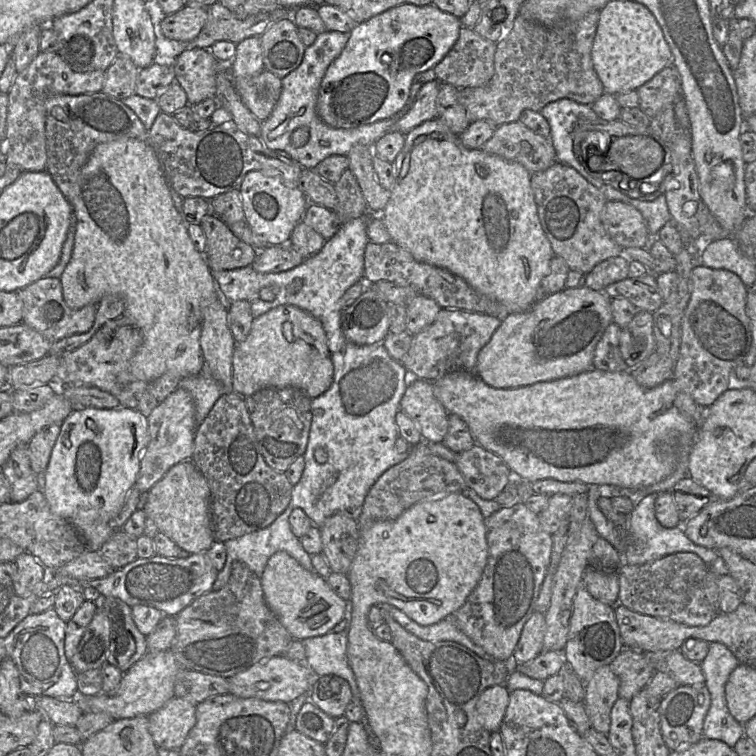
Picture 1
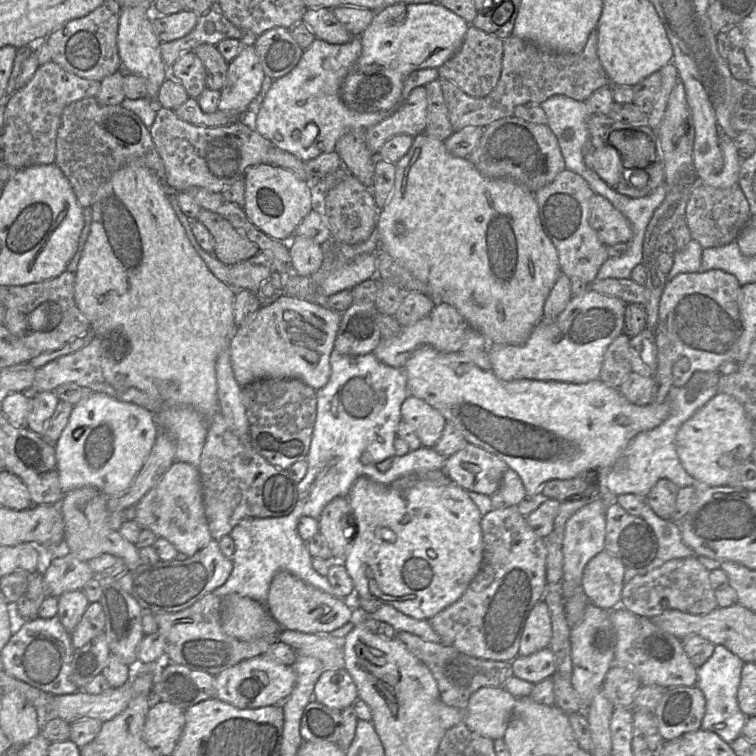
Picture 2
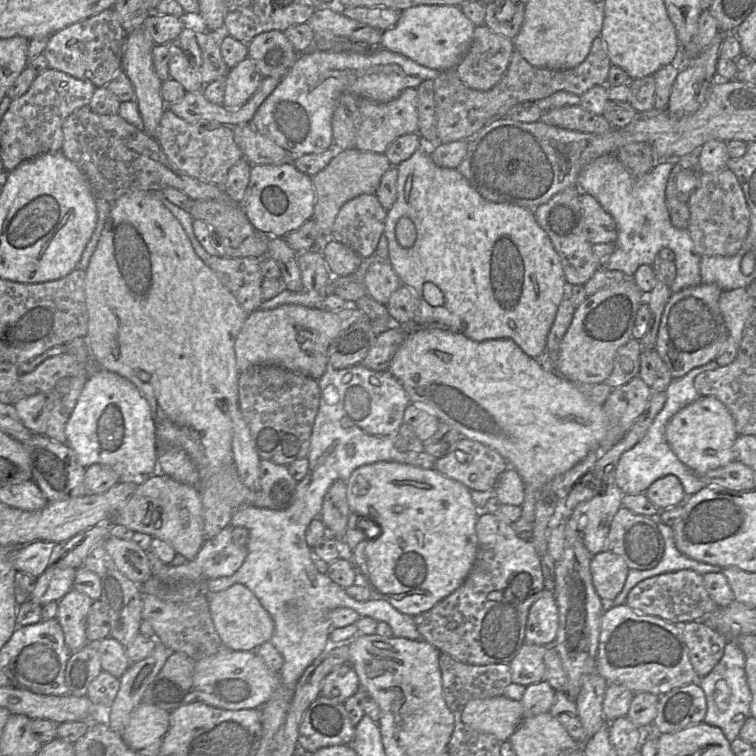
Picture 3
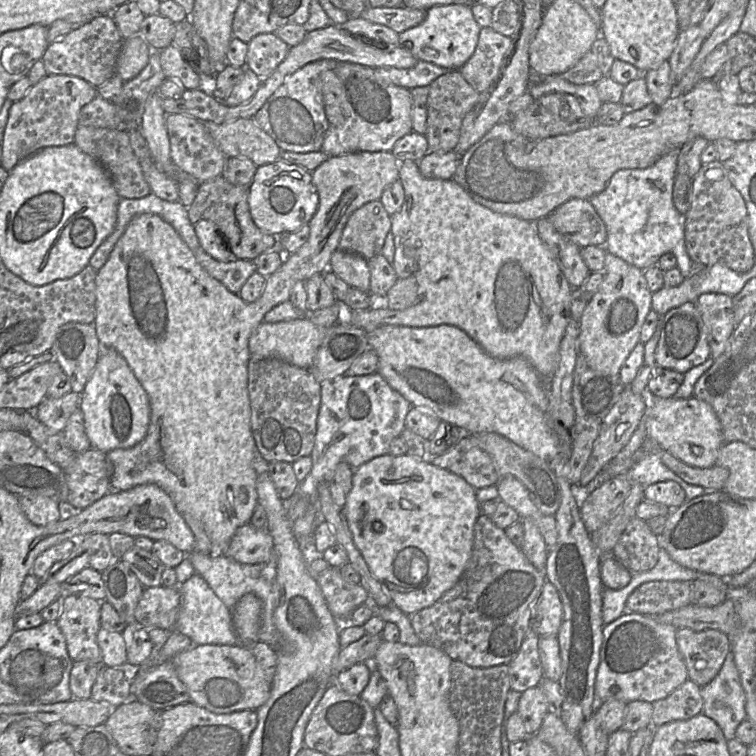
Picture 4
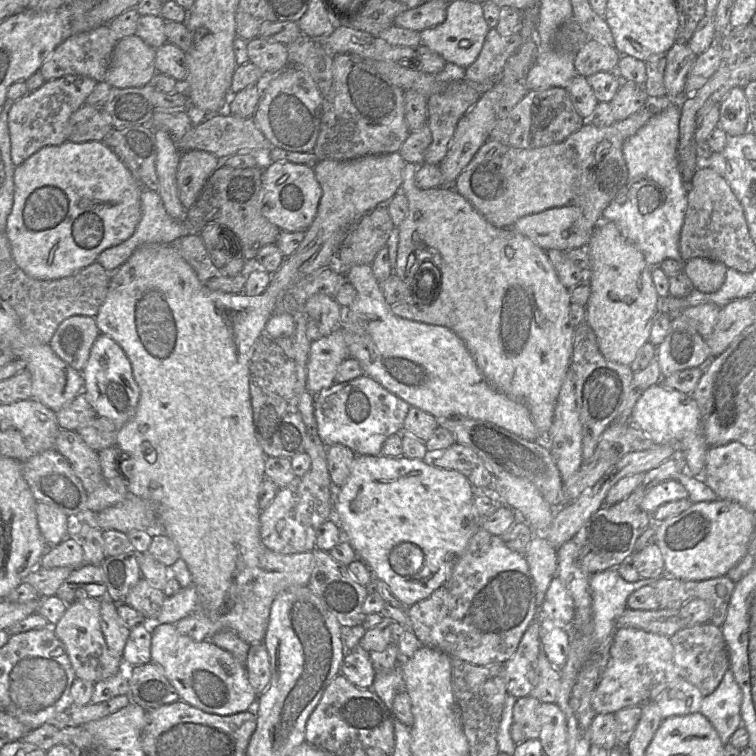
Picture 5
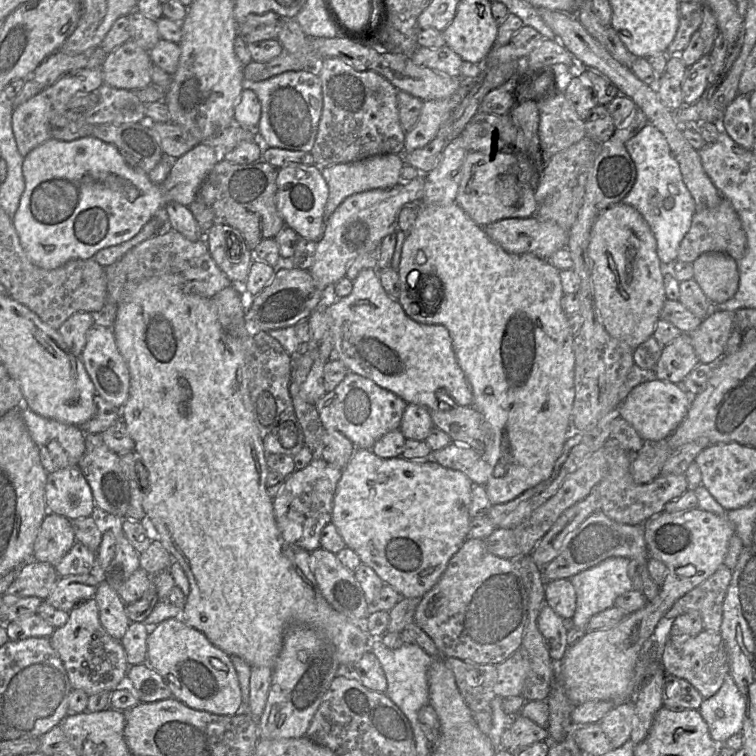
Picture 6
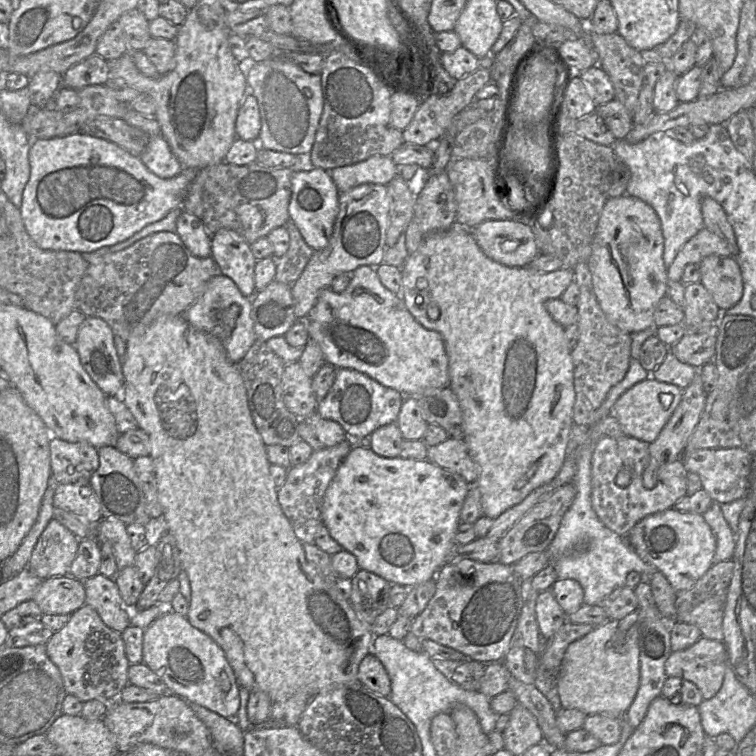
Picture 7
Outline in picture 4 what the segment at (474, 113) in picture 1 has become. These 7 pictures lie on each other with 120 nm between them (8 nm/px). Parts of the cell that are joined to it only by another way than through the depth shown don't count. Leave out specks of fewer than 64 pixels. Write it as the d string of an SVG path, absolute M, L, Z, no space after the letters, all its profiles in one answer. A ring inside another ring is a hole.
M600 36L578 63L560 76L578 86L593 84L610 76L614 60L607 41ZM450 70L429 85L427 130L425 134L428 142L428 152L456 150L462 121L478 101L479 95L464 79L459 70Z

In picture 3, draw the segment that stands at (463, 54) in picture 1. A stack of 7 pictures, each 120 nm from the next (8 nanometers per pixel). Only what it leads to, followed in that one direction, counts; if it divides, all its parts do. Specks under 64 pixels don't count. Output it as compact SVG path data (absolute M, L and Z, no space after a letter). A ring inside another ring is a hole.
M476 26L469 50L454 71L469 88L488 91L499 83L505 74L512 52L515 50L513 39L493 32L488 26Z

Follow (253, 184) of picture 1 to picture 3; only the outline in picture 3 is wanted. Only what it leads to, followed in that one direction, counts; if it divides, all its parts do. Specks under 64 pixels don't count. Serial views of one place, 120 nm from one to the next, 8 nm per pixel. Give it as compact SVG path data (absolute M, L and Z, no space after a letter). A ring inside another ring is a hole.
M292 162L281 165L252 165L241 206L258 232L269 237L283 238L313 217L315 190L312 177L299 171Z

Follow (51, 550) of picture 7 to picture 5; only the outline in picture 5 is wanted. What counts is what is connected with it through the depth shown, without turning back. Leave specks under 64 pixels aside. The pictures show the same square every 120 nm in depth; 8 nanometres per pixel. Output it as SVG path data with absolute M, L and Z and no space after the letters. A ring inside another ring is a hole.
M37 502L36 513L40 532L49 547L59 544L71 535L74 520L59 508Z

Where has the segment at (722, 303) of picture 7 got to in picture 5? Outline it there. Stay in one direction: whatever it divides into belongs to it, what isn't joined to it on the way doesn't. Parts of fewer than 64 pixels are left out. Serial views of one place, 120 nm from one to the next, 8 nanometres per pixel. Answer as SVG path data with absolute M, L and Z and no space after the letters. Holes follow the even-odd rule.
M693 258L684 263L683 271L697 289L703 293L718 291L726 277L727 266L705 258Z

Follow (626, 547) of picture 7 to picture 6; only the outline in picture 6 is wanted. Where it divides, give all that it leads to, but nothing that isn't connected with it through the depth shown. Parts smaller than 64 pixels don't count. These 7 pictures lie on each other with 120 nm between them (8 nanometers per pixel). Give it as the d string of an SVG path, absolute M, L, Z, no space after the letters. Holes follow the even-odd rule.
M610 557L569 579L576 592L576 611L570 620L570 643L573 637L581 636L588 631L588 623L593 615L614 606L618 596L634 589L633 581L628 575L629 562L629 558Z

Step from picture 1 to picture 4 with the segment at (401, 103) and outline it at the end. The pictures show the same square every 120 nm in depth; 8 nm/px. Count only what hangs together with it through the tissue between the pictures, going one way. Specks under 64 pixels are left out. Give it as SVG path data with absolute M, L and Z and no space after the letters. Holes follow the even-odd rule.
M450 4L432 7L426 10L426 13L421 24L399 33L398 46L409 50L418 60L448 70L459 70L474 53L482 29L474 18L472 8Z

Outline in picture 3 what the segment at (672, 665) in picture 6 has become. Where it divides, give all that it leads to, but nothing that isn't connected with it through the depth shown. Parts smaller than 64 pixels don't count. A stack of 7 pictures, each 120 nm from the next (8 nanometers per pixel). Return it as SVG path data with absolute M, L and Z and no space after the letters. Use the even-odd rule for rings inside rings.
M687 622L681 626L692 667L698 678L709 674L724 653L727 638L703 622Z

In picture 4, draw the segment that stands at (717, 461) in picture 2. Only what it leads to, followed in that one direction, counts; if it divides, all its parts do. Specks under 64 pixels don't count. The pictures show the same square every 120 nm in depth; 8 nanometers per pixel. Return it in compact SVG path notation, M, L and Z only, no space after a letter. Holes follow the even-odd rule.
M693 396L686 399L648 397L643 423L649 438L694 467L708 468L715 465L719 448L725 443L720 421L712 406Z

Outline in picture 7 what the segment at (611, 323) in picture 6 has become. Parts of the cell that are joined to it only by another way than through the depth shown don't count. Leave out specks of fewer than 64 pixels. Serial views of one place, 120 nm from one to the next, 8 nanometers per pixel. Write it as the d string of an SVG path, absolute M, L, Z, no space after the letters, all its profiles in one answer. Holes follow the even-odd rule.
M628 194L606 200L587 263L597 300L608 321L619 329L632 334L655 327L654 312L668 286L663 252L661 221L649 204Z

